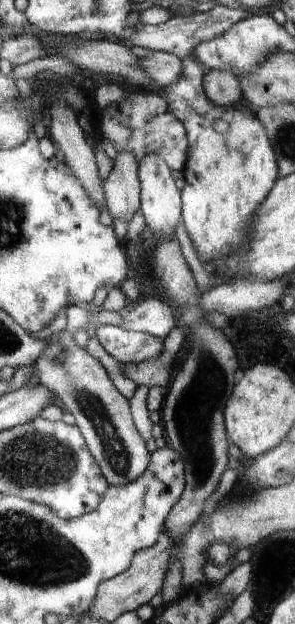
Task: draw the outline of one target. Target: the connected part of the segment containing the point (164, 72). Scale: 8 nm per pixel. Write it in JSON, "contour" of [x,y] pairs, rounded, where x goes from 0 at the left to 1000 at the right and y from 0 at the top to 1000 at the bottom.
{"contour":[[[546,80],[505,82],[498,90],[471,91],[471,104],[485,117],[553,143],[593,133],[620,111],[614,96],[597,88]]]}

